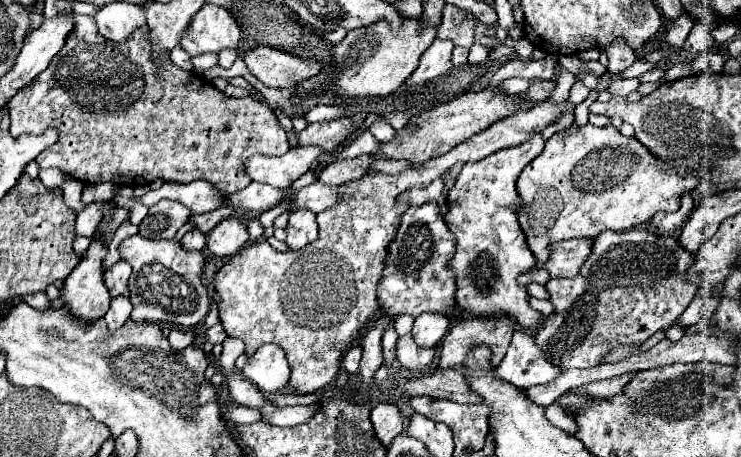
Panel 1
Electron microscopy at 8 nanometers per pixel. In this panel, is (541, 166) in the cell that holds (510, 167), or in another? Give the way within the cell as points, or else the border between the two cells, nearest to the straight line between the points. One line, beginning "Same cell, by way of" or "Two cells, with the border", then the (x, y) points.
Two cells, with the border (528, 246), (525, 233), (518, 221), (518, 211), (522, 206), (522, 200), (516, 189), (516, 181), (521, 175), (523, 168), (543, 151), (546, 142)

